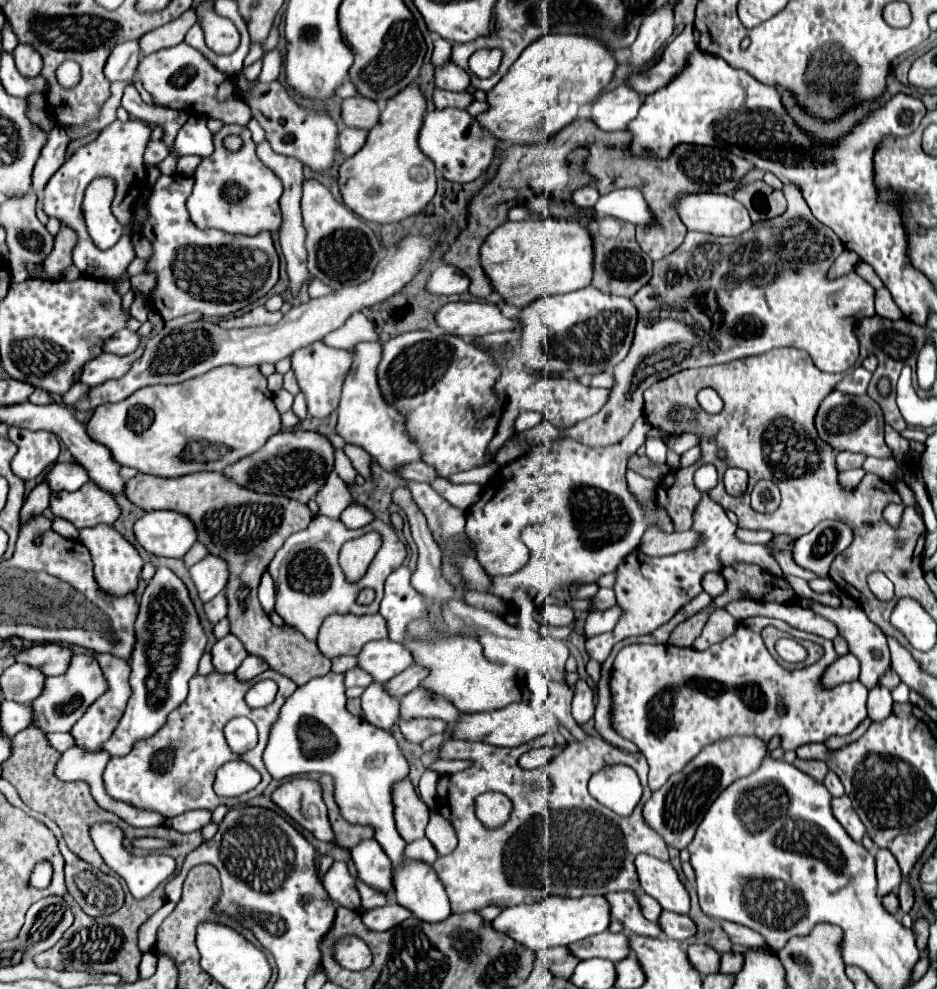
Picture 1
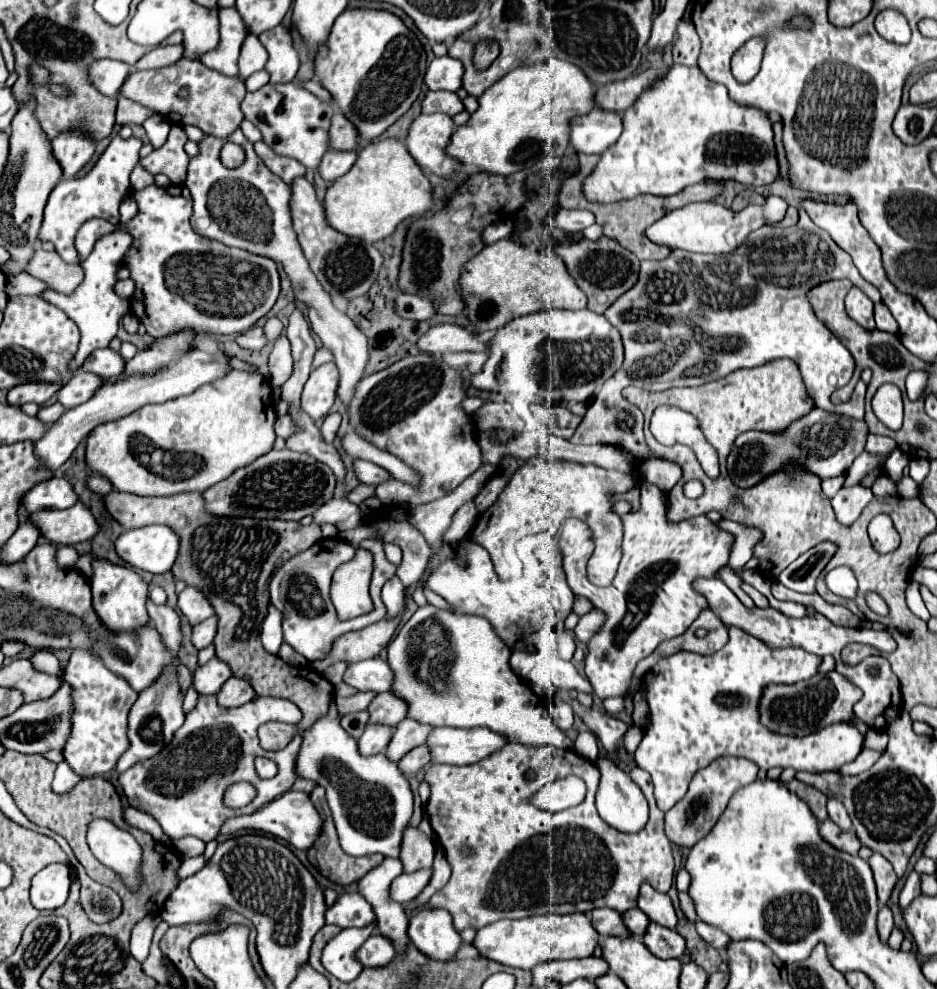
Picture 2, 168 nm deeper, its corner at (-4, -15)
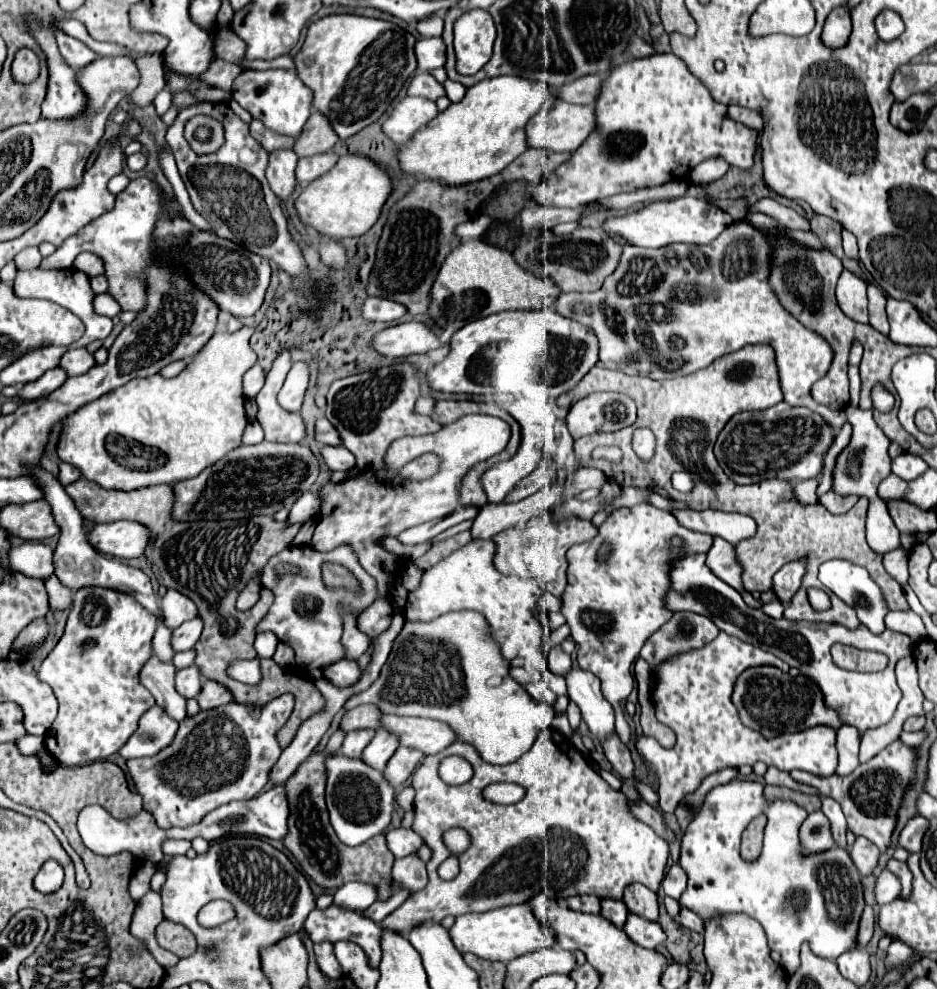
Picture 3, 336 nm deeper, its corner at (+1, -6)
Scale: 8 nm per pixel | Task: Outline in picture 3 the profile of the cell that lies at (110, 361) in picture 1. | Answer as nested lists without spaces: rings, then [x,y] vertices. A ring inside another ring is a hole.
[[[53,368],[53,370],[45,372],[39,380],[35,380],[35,382],[31,382],[31,384],[25,384],[25,386],[21,388],[19,396],[21,396],[23,400],[37,400],[37,398],[43,398],[43,396],[51,394],[53,390],[61,388],[67,378],[69,378],[69,376],[65,374],[65,370]]]

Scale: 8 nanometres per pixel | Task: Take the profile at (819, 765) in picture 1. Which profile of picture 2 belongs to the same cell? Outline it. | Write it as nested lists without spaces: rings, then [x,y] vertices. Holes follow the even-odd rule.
[[[792,779],[788,785],[786,785],[792,793],[796,793],[798,797],[802,797],[802,801],[808,803],[808,807],[814,811],[814,817],[818,823],[826,821],[828,819],[828,813],[826,813],[826,795],[822,795],[820,791],[814,791],[812,787],[806,787],[804,783],[798,783],[798,779]]]

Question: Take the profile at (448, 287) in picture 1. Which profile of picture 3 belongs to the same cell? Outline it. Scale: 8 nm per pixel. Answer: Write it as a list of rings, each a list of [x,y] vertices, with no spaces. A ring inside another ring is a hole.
[[[367,298],[363,306],[363,316],[367,320],[377,320],[377,322],[391,322],[399,320],[407,314],[405,306],[399,302],[391,302],[387,298]]]

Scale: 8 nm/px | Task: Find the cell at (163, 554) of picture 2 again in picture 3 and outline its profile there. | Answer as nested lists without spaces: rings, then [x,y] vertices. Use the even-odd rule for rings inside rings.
[[[119,520],[111,524],[97,524],[89,534],[89,542],[101,554],[115,558],[141,558],[151,542],[149,528],[141,522]]]

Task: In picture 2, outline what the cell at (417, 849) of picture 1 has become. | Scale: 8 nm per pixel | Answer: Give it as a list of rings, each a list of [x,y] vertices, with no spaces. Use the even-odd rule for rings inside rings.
[[[418,871],[414,875],[402,873],[400,877],[396,877],[390,883],[390,899],[400,905],[410,903],[426,887],[426,883],[430,881],[430,875],[432,875],[432,871]]]

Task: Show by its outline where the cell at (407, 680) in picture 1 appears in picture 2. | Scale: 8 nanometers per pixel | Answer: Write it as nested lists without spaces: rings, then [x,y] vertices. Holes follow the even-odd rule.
[[[378,693],[368,707],[368,723],[394,727],[406,717],[406,703],[398,701],[394,693]]]

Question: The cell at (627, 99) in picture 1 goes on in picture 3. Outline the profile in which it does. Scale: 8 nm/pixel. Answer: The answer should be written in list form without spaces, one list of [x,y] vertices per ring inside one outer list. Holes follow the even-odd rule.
[[[557,102],[549,112],[541,110],[537,116],[533,116],[527,122],[527,140],[529,146],[533,148],[545,148],[553,152],[573,152],[589,134],[595,130],[597,116],[595,116],[595,106],[573,106],[569,102]]]

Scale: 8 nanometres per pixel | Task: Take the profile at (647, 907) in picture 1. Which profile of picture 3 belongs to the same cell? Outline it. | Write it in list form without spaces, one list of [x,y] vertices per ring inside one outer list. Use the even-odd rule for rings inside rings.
[[[607,898],[607,900],[601,902],[601,916],[607,918],[607,920],[611,920],[617,928],[623,928],[625,922],[627,922],[629,910],[627,910],[627,906],[625,906],[623,900],[611,900],[611,898]]]

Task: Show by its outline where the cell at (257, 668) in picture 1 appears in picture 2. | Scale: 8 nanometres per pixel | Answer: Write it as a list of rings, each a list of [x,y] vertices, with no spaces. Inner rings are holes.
[[[230,677],[222,687],[220,691],[216,693],[218,697],[218,705],[220,707],[226,707],[226,709],[234,709],[234,707],[240,707],[248,701],[254,699],[254,689],[250,687],[250,683],[246,683],[244,679],[234,679]]]

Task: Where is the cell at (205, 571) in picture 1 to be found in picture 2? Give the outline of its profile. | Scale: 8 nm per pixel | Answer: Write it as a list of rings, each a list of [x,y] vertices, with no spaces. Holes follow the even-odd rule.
[[[186,587],[178,595],[178,609],[186,615],[190,625],[198,625],[214,615],[214,609],[210,607],[210,603],[206,603],[206,597],[200,591],[194,591],[192,587]]]

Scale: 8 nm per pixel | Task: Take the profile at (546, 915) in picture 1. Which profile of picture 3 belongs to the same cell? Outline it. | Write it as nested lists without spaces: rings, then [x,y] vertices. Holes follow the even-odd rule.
[[[527,904],[495,908],[479,914],[463,914],[455,918],[455,924],[449,930],[449,934],[461,954],[473,952],[479,958],[501,962],[511,962],[521,954],[529,954],[539,948],[551,948],[555,944],[553,932],[537,922],[537,914],[533,914],[533,910],[529,910]]]

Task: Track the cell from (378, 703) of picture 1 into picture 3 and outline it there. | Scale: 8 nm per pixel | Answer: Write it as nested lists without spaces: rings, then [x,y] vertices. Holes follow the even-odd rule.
[[[351,730],[343,740],[341,752],[345,756],[361,756],[365,746],[373,740],[373,734],[375,730]]]

